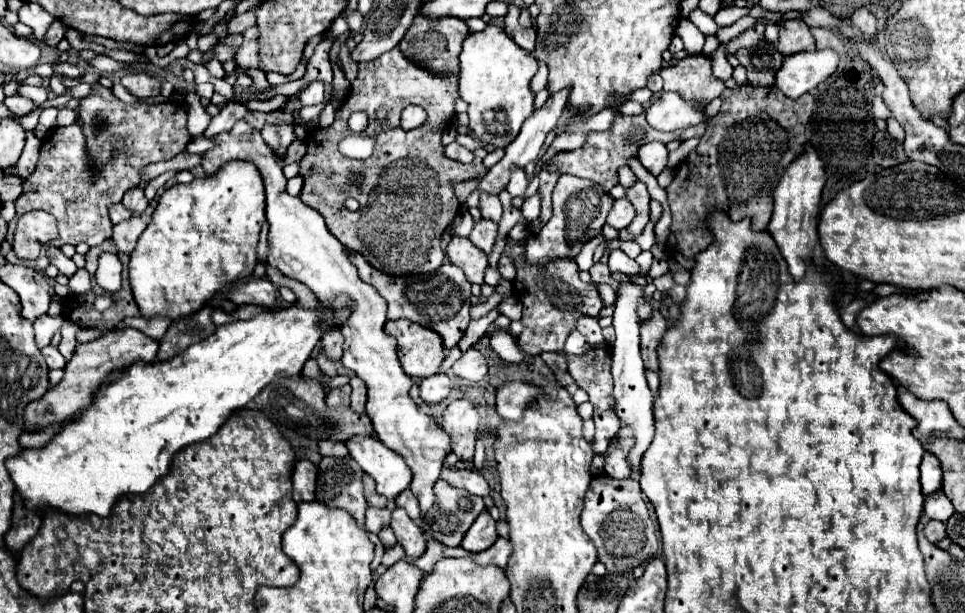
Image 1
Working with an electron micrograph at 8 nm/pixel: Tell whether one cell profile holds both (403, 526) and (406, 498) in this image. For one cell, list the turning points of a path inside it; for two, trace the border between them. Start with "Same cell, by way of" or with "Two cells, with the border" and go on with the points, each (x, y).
Two cells, with the border (395, 507), (405, 509), (405, 511), (409, 514), (409, 517), (414, 522), (419, 523)

